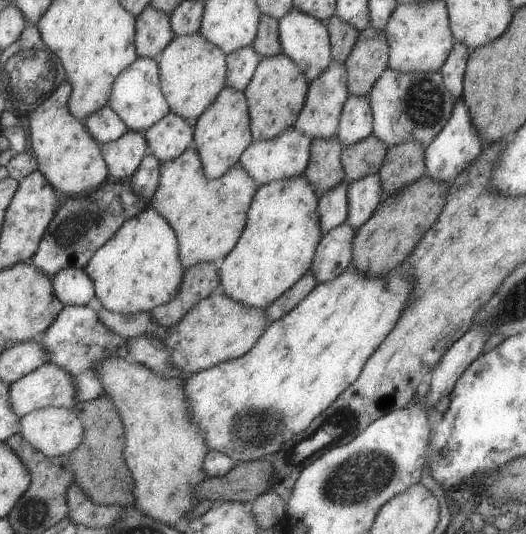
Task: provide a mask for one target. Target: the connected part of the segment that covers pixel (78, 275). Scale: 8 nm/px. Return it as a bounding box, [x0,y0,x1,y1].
[52,268,96,306]

